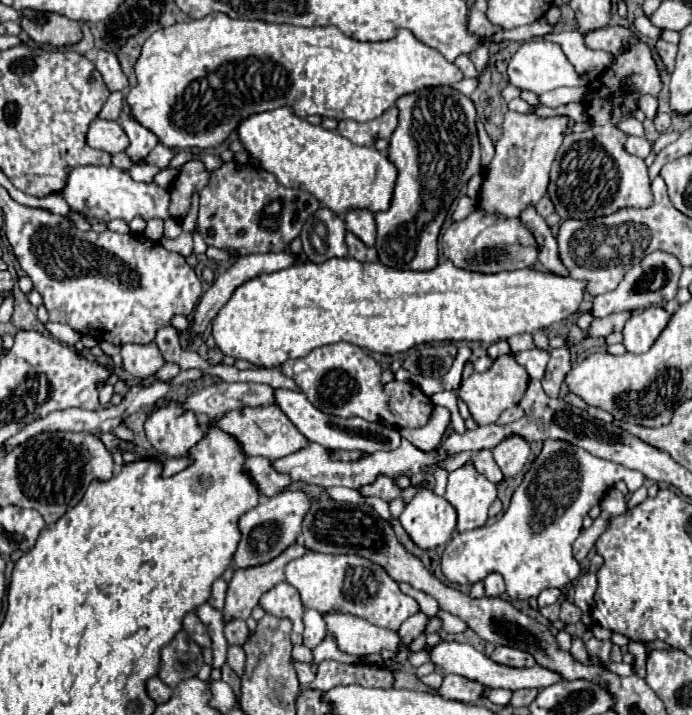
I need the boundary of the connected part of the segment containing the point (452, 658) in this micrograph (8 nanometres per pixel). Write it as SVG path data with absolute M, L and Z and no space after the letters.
M440 643L436 647L432 647L430 651L430 657L432 661L444 671L444 673L456 673L456 675L462 675L466 679L472 679L472 681L478 681L490 689L494 687L502 687L502 689L510 689L510 691L516 691L516 689L544 689L548 685L554 685L554 683L560 683L564 677L556 671L550 671L546 667L540 667L540 665L534 665L534 667L528 667L528 669L514 669L514 667L506 667L506 665L500 665L496 661L492 661L490 657L486 657L484 653L476 651L474 647L470 645L462 645L462 643Z

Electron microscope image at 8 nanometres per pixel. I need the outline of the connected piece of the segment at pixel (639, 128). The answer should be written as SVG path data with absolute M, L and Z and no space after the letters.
M629 118L617 124L617 127L628 135L643 137L645 132L641 122L635 118Z

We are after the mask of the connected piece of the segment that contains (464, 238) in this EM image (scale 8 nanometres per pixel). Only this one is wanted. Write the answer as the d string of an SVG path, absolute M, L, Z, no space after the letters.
M476 209L472 215L458 223L452 223L446 229L446 233L442 235L442 253L460 269L478 273L500 273L534 267L534 263L538 261L540 245L536 243L532 231L520 219L510 219L498 213Z

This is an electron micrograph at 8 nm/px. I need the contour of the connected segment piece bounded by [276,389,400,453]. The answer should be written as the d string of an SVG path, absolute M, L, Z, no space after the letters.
M276 389L276 405L288 415L288 419L298 427L298 431L314 443L320 443L328 451L344 449L344 451L362 451L362 453L376 453L376 451L394 451L400 447L400 433L392 427L382 427L380 423L370 423L360 417L336 417L336 415L326 415L320 409L316 409L304 393L296 391L286 391L286 389Z

